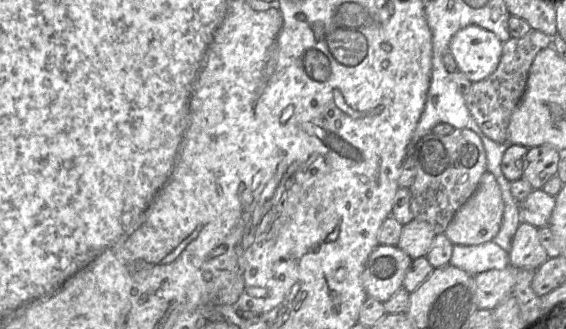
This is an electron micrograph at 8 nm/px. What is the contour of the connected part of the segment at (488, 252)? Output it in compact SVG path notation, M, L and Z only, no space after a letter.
M493 241L479 245L453 245L450 264L472 276L511 266L509 253Z

